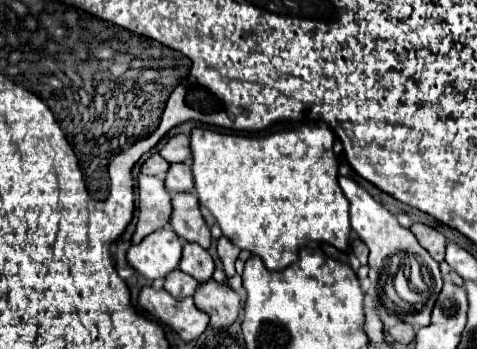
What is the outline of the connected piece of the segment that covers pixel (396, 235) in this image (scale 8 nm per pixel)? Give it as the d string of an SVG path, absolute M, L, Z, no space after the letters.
M339 177L339 185L343 189L343 195L347 197L347 201L351 203L351 229L361 237L361 241L369 247L369 279L371 279L371 289L369 293L375 293L377 287L379 287L379 271L383 267L383 261L399 251L407 251L418 256L419 259L428 267L434 284L429 287L429 295L427 295L427 301L423 303L423 309L404 316L404 319L409 322L415 329L429 325L431 321L431 313L435 305L435 301L443 287L443 279L439 265L431 257L428 251L425 251L417 237L409 231L409 229L403 229L399 223L397 223L397 217L391 215L381 203L377 203L361 185L357 185L353 179L347 179L347 177Z

